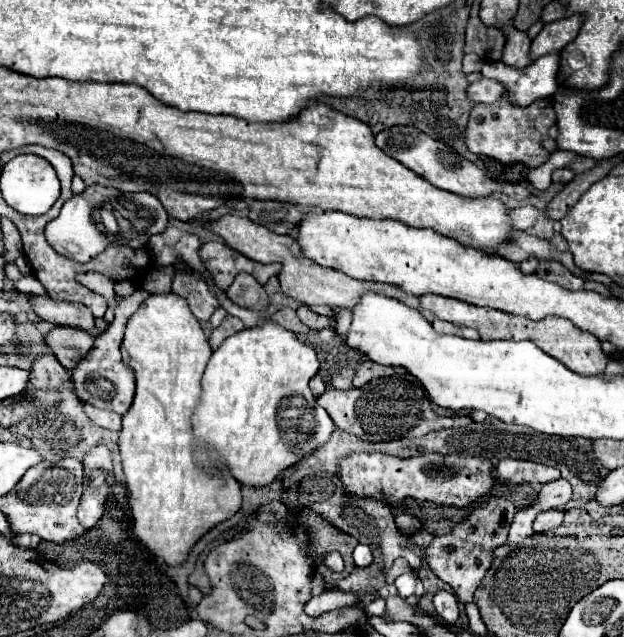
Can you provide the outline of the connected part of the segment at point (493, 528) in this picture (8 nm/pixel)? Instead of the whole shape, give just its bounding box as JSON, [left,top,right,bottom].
[426,498,516,604]

